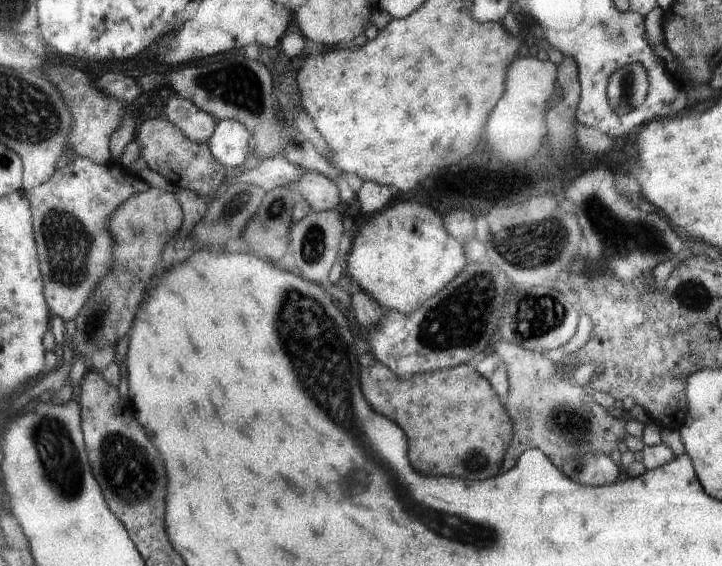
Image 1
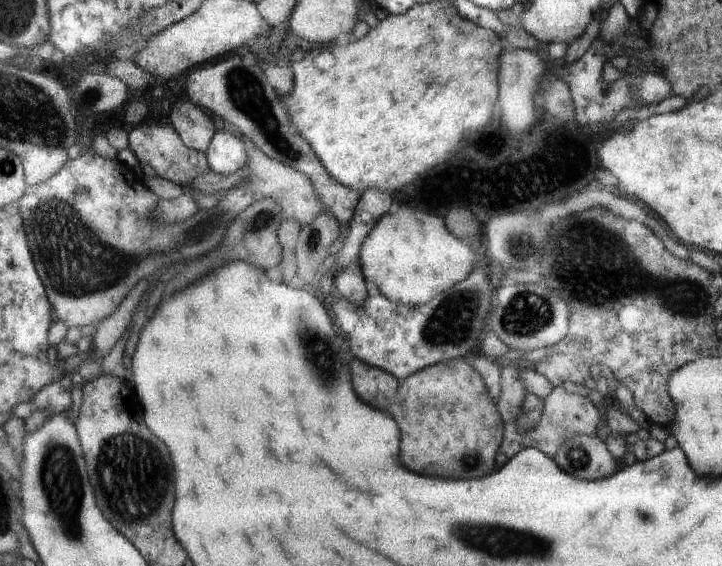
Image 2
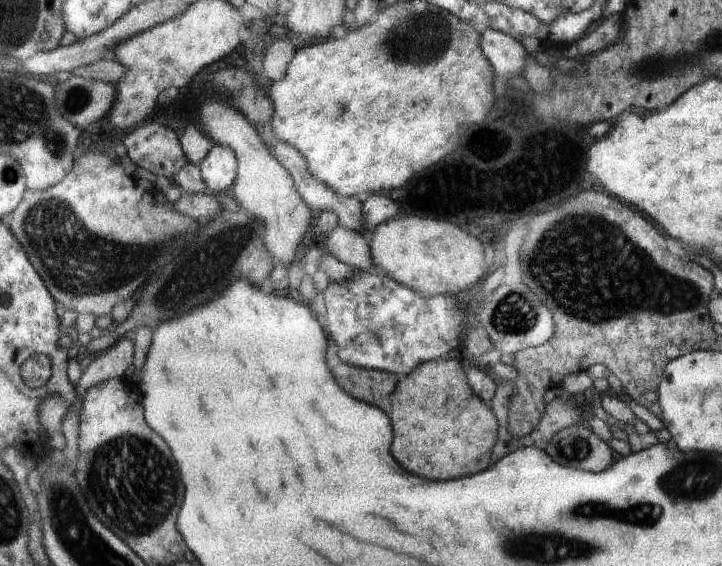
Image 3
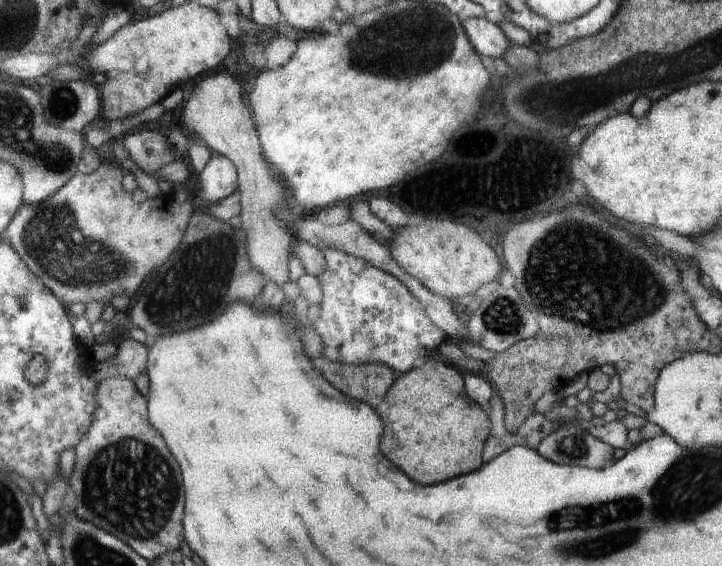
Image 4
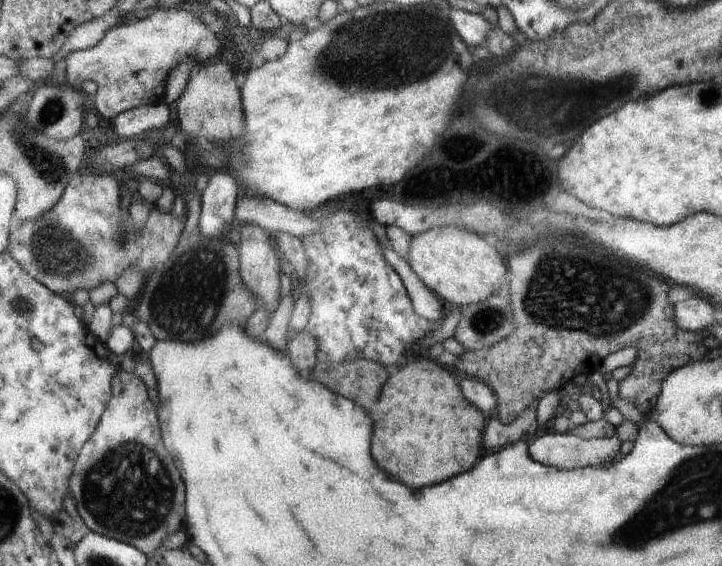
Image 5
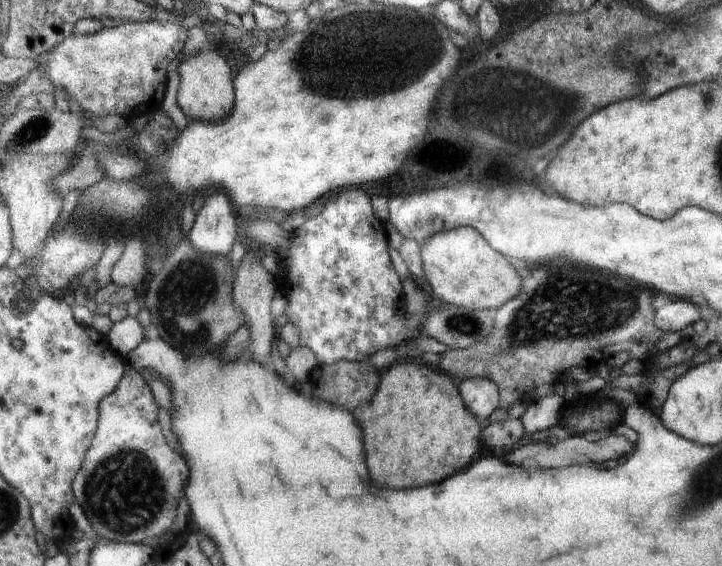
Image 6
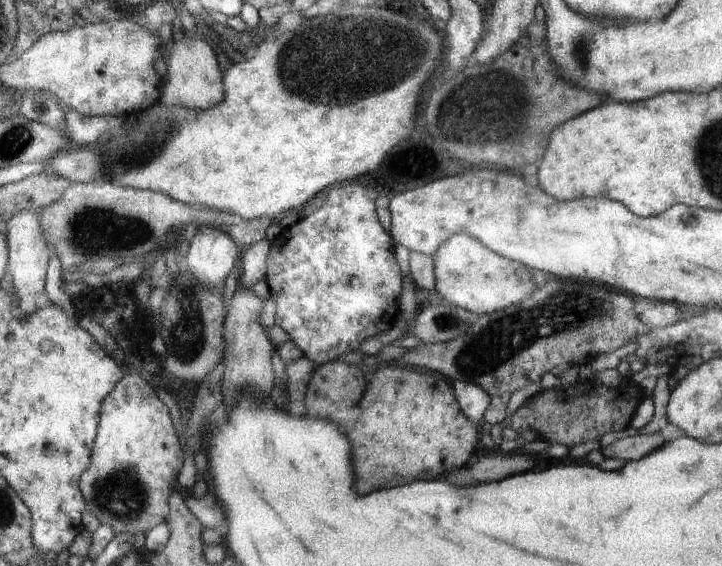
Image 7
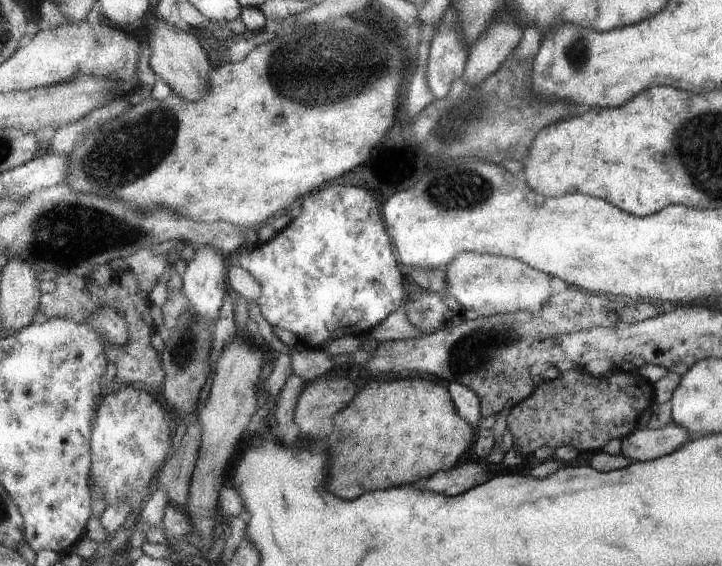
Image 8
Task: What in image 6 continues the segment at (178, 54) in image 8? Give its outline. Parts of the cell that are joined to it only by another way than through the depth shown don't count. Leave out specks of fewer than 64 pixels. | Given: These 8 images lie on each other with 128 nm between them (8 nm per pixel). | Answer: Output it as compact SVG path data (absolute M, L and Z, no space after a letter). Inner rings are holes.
M201 50L182 61L178 72L181 79L177 91L177 104L188 120L221 123L233 112L236 87L231 66L227 66L223 56L214 51Z

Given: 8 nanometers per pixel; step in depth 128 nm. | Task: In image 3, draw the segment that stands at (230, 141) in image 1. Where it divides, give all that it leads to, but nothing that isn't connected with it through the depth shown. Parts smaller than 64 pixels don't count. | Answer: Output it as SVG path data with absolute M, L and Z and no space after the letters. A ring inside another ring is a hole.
M214 143L199 168L213 195L218 192L231 194L238 177L239 163L236 152L230 146Z

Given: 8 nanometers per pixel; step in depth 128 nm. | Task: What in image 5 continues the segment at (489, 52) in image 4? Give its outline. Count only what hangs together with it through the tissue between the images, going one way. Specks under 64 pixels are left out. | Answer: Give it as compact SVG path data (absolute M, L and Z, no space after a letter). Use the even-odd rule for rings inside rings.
M449 9L449 18L452 19L457 32L465 39L465 42L468 42L471 48L485 46L493 26L482 15L463 9Z

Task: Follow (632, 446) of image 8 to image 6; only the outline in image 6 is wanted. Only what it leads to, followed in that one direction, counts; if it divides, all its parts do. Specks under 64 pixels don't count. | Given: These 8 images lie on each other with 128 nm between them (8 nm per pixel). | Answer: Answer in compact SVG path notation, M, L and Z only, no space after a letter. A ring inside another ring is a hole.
M614 432L605 438L589 442L577 434L569 436L565 440L560 440L556 445L551 445L543 439L541 442L521 445L506 456L503 456L509 464L538 469L560 469L572 467L573 465L584 465L591 463L593 465L615 460L620 456L629 454L634 443L630 443L621 432Z

